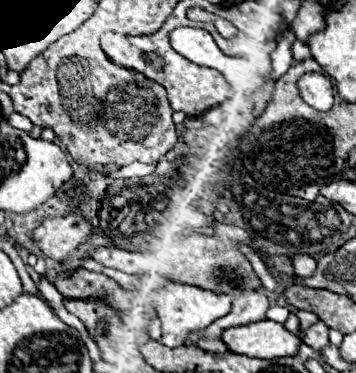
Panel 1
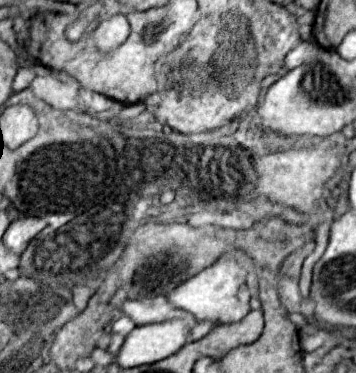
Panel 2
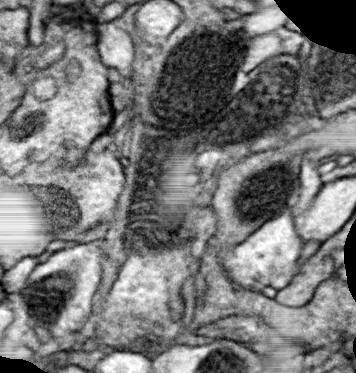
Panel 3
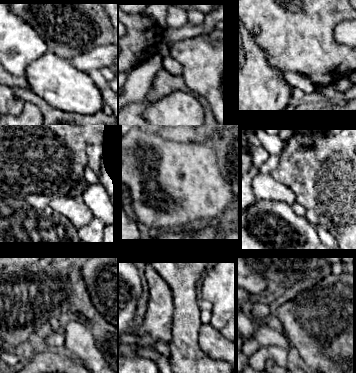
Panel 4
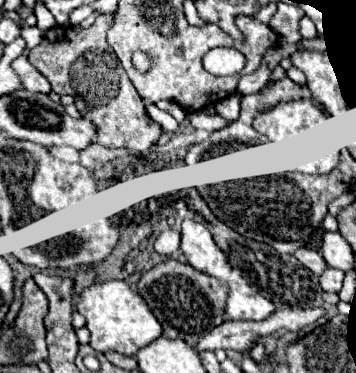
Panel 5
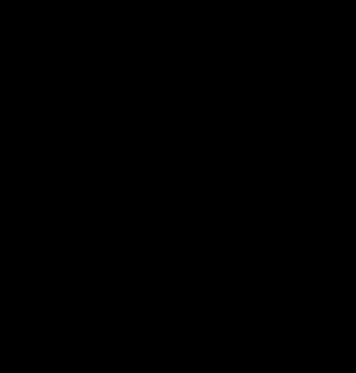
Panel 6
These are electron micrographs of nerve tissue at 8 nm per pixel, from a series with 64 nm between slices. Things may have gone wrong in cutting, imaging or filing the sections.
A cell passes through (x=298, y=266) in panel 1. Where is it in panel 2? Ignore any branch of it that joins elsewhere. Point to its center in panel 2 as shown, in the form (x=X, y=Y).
(x=80, y=296)

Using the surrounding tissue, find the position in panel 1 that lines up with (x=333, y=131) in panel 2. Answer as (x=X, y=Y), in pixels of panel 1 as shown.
(x=12, y=209)

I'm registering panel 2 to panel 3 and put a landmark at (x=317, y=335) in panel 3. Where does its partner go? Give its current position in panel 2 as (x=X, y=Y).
(x=284, y=360)

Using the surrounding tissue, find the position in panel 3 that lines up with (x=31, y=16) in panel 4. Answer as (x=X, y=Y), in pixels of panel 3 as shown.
(x=250, y=221)

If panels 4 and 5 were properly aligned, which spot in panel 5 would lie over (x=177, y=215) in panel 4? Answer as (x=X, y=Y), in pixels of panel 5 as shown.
(x=51, y=253)

